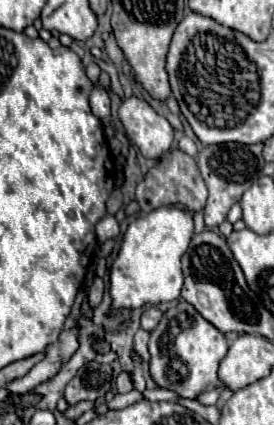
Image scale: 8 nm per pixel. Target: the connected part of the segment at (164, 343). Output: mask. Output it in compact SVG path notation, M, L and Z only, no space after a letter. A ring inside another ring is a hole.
M180 300L174 308L166 310L160 324L150 332L150 376L158 388L176 392L178 398L198 400L200 394L218 386L218 366L228 352L224 334L216 330L208 320L200 318L188 302ZM172 332L178 332L172 342Z

